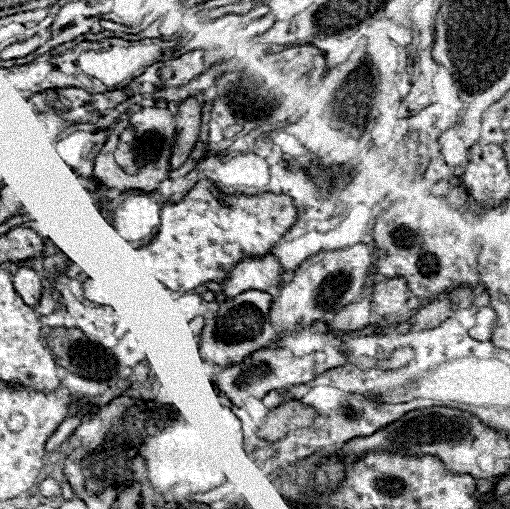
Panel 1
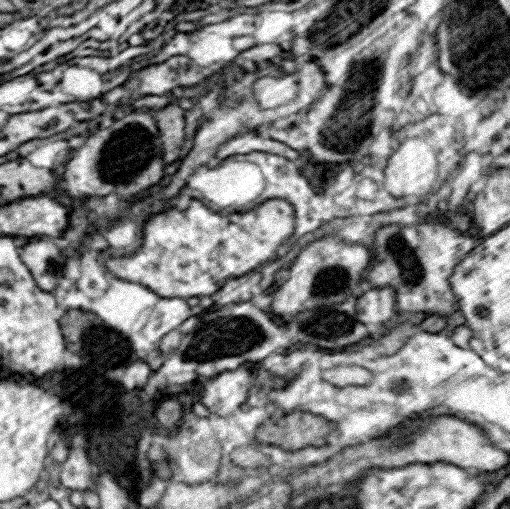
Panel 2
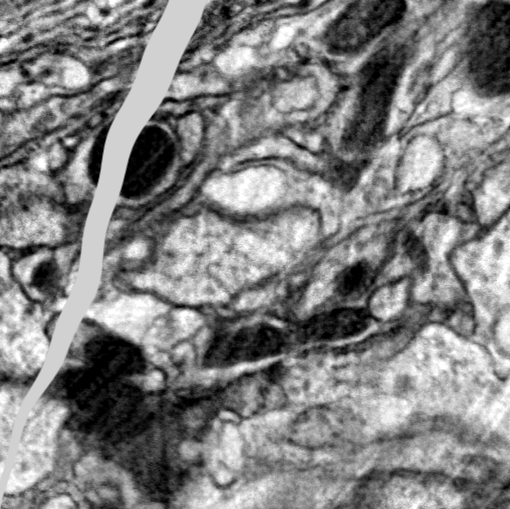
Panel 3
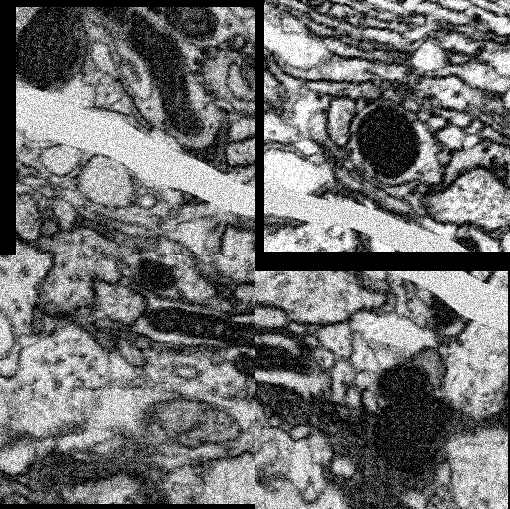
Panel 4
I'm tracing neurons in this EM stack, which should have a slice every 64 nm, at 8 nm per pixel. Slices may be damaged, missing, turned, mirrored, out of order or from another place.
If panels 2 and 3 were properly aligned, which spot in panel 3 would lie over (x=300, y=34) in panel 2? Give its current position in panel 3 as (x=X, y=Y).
(x=311, y=37)

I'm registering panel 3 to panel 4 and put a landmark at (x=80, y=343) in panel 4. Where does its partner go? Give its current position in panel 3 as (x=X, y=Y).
(x=429, y=343)

